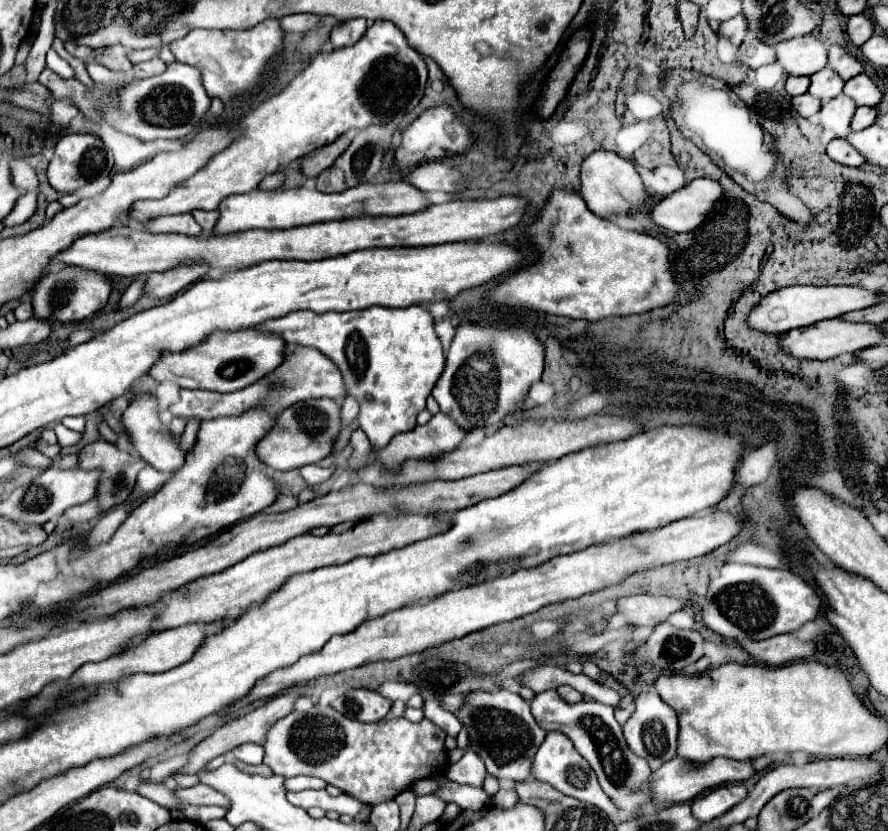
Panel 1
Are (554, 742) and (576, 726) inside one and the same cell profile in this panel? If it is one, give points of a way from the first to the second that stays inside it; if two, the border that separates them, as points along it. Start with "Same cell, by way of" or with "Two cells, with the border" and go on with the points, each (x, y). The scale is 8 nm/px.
Two cells, with the border (547, 732), (558, 731), (571, 739), (575, 749), (587, 760), (591, 769), (595, 772), (599, 785), (603, 788), (606, 795)

